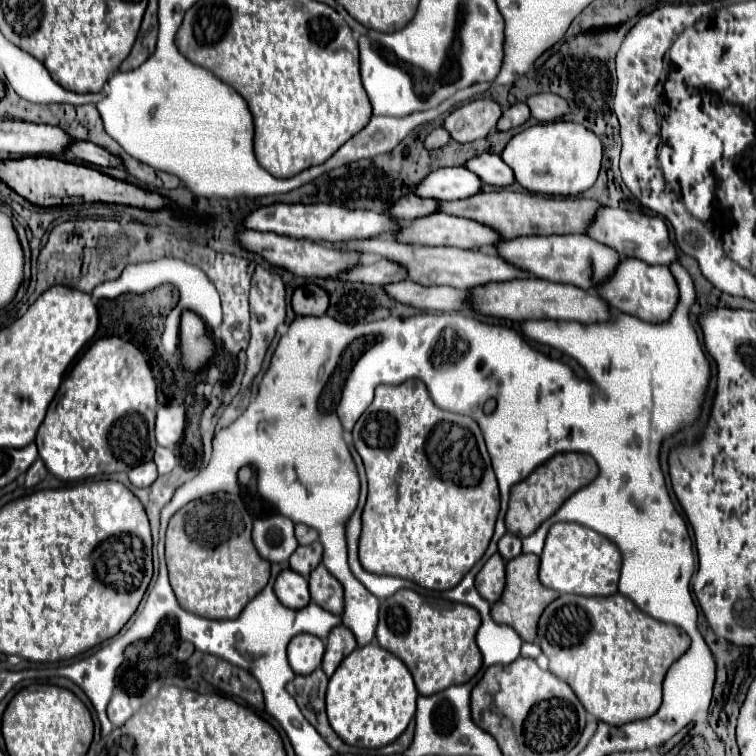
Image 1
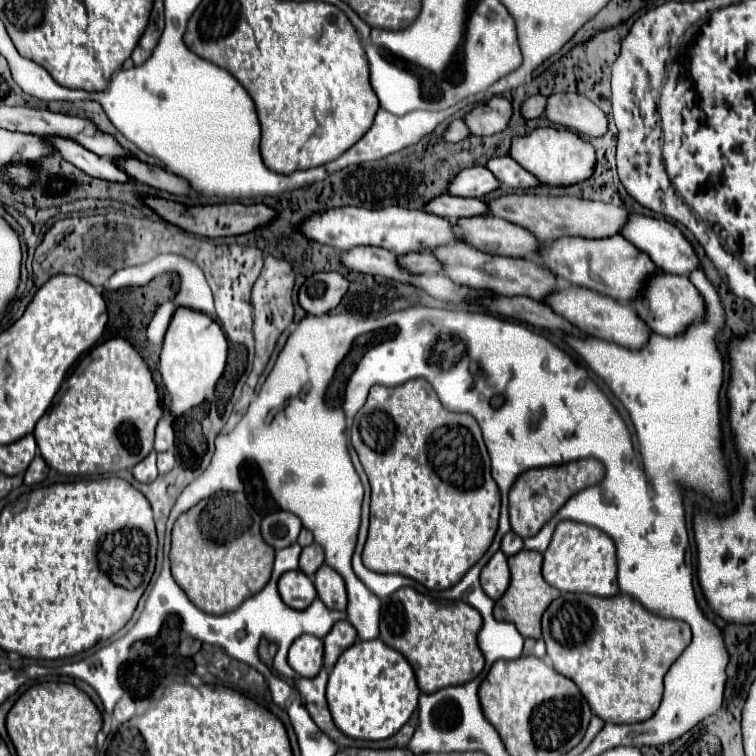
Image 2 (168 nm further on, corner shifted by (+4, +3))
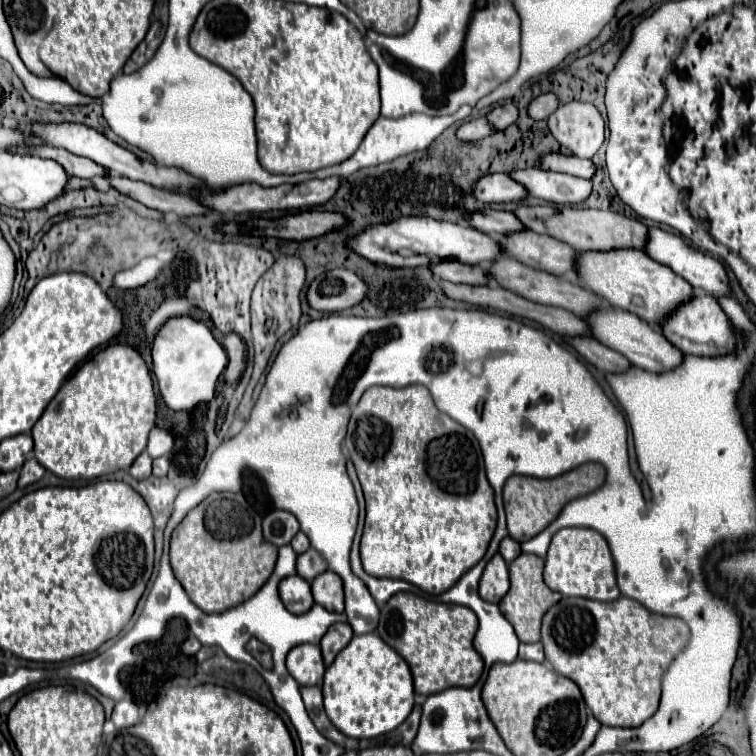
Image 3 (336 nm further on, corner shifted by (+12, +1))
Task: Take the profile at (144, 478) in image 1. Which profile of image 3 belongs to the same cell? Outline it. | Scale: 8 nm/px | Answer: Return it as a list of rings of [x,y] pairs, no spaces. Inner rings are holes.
[[[142,452],[136,460],[134,460],[134,464],[130,466],[130,476],[134,476],[136,480],[144,480],[144,478],[148,478],[152,474],[152,458],[146,454],[146,452]]]

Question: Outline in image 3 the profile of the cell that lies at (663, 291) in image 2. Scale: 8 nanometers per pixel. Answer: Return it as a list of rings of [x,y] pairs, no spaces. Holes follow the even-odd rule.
[[[694,294],[692,302],[684,302],[684,306],[676,306],[664,322],[660,322],[660,332],[668,342],[672,342],[678,350],[684,350],[684,354],[696,354],[696,356],[720,356],[734,350],[734,344],[738,340],[734,328],[730,326],[726,314],[718,306],[716,298],[708,294]]]

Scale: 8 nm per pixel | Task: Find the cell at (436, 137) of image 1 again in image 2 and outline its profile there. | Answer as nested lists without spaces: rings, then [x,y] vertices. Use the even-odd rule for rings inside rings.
[[[462,118],[452,120],[448,130],[444,132],[444,140],[450,140],[450,142],[460,142],[460,140],[464,140],[468,136],[470,136],[470,128],[466,126],[466,122]]]

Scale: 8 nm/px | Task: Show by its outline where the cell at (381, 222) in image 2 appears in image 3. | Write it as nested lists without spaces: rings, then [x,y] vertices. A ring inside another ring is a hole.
[[[396,218],[396,222],[388,222],[388,226],[366,226],[360,234],[352,236],[346,244],[354,254],[398,268],[416,268],[428,262],[442,262],[442,260],[458,260],[466,264],[488,264],[500,254],[500,246],[490,236],[470,228],[460,226],[454,222],[434,220],[434,218]]]

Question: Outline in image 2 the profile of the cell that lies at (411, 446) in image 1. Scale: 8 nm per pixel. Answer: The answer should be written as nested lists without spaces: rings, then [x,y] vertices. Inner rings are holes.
[[[410,380],[402,386],[394,386],[394,388],[386,388],[386,386],[372,386],[366,404],[360,408],[360,412],[354,416],[352,428],[350,428],[350,442],[354,446],[354,450],[360,456],[360,462],[366,470],[366,476],[370,480],[372,486],[372,504],[370,504],[370,532],[368,532],[368,540],[362,552],[362,560],[364,566],[368,570],[380,572],[380,574],[402,574],[408,576],[416,582],[420,582],[422,586],[430,588],[430,590],[446,590],[454,584],[458,584],[462,580],[462,576],[484,556],[484,552],[490,548],[494,534],[498,530],[498,518],[500,518],[500,490],[494,482],[494,478],[490,476],[490,456],[486,452],[484,440],[482,440],[482,432],[480,426],[476,424],[476,420],[470,414],[456,414],[450,412],[442,406],[442,402],[438,400],[434,388],[422,380]]]

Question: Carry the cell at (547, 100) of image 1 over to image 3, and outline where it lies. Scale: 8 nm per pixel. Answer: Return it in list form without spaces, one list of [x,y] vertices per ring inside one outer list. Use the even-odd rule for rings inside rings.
[[[560,104],[546,122],[556,140],[574,156],[592,158],[604,142],[604,120],[592,104]]]

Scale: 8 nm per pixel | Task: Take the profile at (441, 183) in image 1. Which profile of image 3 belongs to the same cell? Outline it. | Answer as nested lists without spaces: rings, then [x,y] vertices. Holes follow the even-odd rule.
[[[484,174],[484,178],[478,178],[476,186],[472,186],[472,196],[482,204],[512,202],[524,198],[526,190],[508,174]]]

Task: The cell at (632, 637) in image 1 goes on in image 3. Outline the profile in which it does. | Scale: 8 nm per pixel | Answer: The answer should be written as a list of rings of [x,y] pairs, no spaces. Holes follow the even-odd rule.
[[[620,596],[608,604],[562,598],[544,614],[540,634],[546,660],[558,674],[578,684],[594,718],[606,726],[634,728],[658,710],[662,674],[686,646],[690,630],[680,618],[652,614]]]

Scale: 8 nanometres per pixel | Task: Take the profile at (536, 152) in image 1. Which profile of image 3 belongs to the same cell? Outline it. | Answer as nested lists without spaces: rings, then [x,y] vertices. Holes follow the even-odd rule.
[[[548,154],[548,158],[544,158],[544,162],[540,162],[542,170],[552,170],[552,172],[566,172],[578,178],[592,178],[596,172],[596,166],[592,164],[592,160],[582,160],[576,156],[568,156],[568,154]]]

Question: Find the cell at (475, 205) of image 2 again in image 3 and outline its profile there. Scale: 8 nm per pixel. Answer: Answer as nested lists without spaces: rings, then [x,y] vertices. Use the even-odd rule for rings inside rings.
[[[492,208],[478,210],[478,214],[466,216],[466,220],[472,228],[492,238],[500,238],[500,236],[506,236],[510,232],[518,232],[524,228],[512,212],[502,212],[502,210],[492,210]]]

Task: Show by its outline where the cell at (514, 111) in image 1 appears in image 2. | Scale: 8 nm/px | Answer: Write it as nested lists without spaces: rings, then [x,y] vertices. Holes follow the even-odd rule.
[[[530,96],[522,104],[522,116],[528,116],[528,118],[540,118],[544,110],[546,110],[546,96]]]

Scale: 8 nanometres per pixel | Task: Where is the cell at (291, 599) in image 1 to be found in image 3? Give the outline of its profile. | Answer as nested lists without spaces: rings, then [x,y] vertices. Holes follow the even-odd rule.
[[[298,574],[284,578],[278,586],[278,592],[280,592],[280,600],[292,614],[304,614],[312,608],[314,600],[312,600],[310,584]]]

